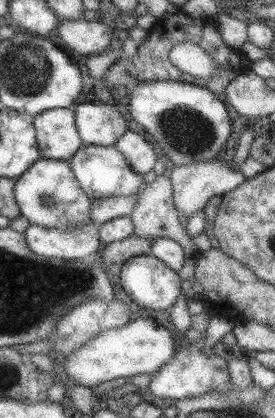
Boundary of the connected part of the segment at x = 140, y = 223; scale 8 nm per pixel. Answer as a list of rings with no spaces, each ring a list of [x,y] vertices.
[[[157,175],[151,183],[143,184],[141,190],[137,193],[135,206],[129,215],[133,224],[132,234],[135,237],[144,237],[145,239],[168,237],[179,243],[185,253],[184,257],[194,257],[198,251],[191,242],[191,238],[181,228],[179,220],[177,220],[179,215],[175,206],[173,206],[172,193],[170,179],[162,175]]]

